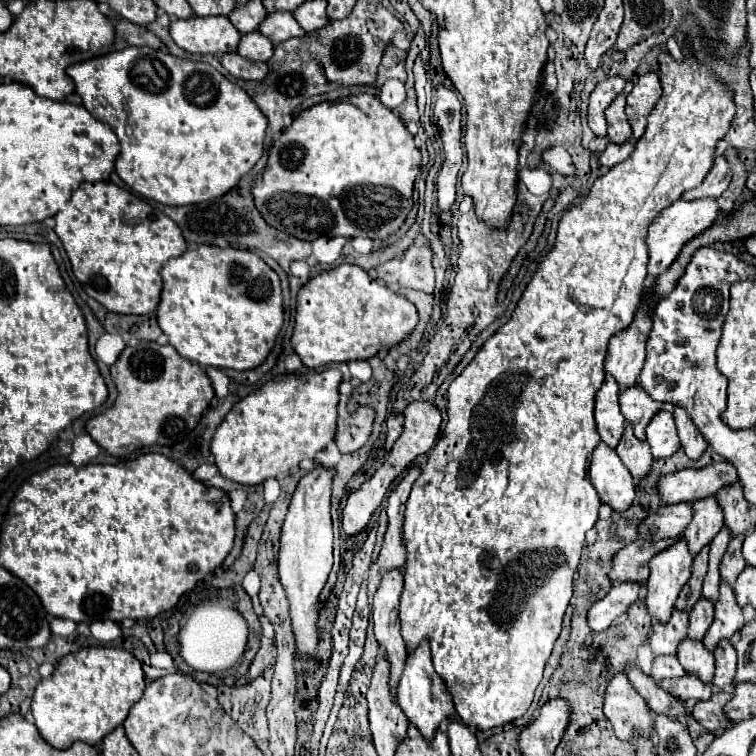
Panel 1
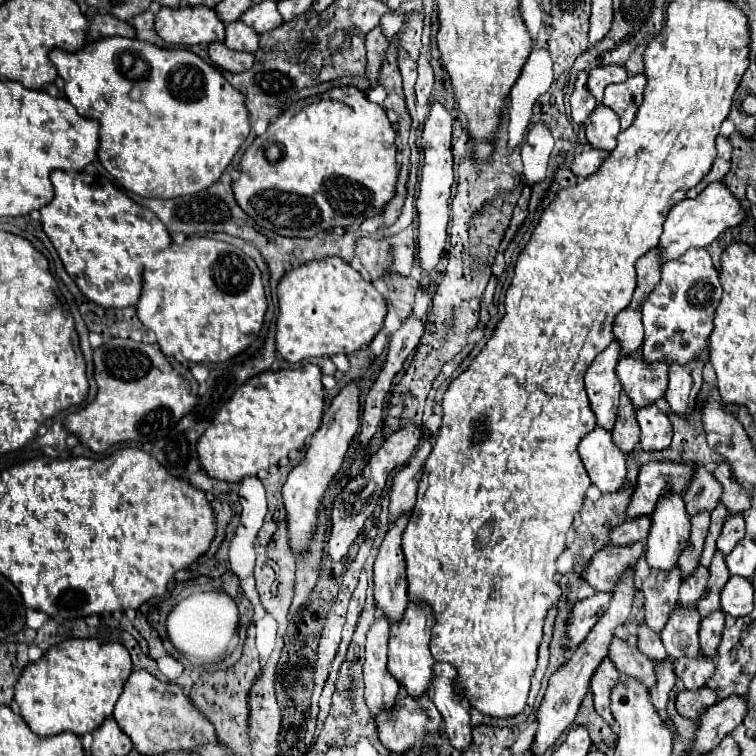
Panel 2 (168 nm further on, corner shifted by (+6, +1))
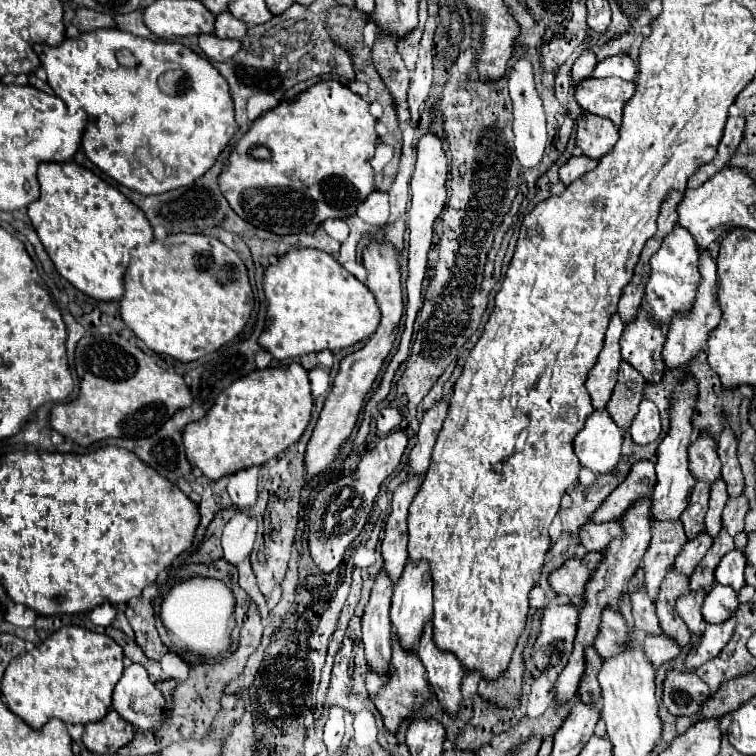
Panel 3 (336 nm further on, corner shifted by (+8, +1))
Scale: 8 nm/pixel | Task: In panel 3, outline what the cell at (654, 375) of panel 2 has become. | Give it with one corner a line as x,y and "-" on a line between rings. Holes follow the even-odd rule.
639,311
637,319
625,325
621,337
621,359
641,373
645,383
659,383
663,379
661,351
665,345
665,333
661,327
653,327
645,319
645,311

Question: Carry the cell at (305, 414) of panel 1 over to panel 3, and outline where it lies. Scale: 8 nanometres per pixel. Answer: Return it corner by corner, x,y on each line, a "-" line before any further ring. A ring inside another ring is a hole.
289,363
283,367
267,367
267,369
255,369
253,373
245,375
243,379
237,379
237,383
231,383
229,389
225,389
217,403
207,411
207,415
195,423
189,423
183,431
183,443
185,453
191,465
199,467
201,473
209,479
221,479
227,475
233,475
241,469
259,467
275,457
279,457
287,447
291,447
299,437
303,435
305,427
311,421
311,409
313,409
313,395
311,395
311,383
307,377
307,371
299,363

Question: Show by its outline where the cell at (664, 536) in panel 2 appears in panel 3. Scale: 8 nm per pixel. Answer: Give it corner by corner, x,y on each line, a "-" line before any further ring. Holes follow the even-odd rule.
687,377
687,381
675,389
673,407
671,407
671,429
657,449
657,463
655,463
657,485
651,493
653,521
677,521
685,511
685,507
689,505
689,491
695,485
695,479
687,467
687,447
693,435
693,427
689,425
691,411
693,411
693,379

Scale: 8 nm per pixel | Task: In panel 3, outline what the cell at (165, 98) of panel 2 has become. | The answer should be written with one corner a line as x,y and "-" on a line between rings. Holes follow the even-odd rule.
105,29
81,33
81,41
65,39
57,47
37,45
35,53
41,59
41,67
47,71
47,83
55,95
61,97
67,107
87,111
89,121
83,135
83,149
87,157
103,173
141,195
159,195
177,187
193,185
195,179
203,177
205,171
215,165
217,157
239,129
233,115
233,99
225,79
205,57
199,57
177,41
153,41
125,33
121,29
-
119,49
129,49
135,55
135,69
125,69
117,63
115,51
-
167,71
183,71
183,77
179,77
181,91
171,91
169,95
163,93
159,85
155,87
159,77

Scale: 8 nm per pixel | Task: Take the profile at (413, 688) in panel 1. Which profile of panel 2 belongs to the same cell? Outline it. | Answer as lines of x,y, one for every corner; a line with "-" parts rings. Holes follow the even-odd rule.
409,601
401,621
391,623
391,635
389,635
389,671
395,675
399,683
407,687
407,693
417,697
425,693
431,687
433,679
433,655
429,651
429,639
431,639
431,629
435,625
435,617
431,607
427,605
417,605

